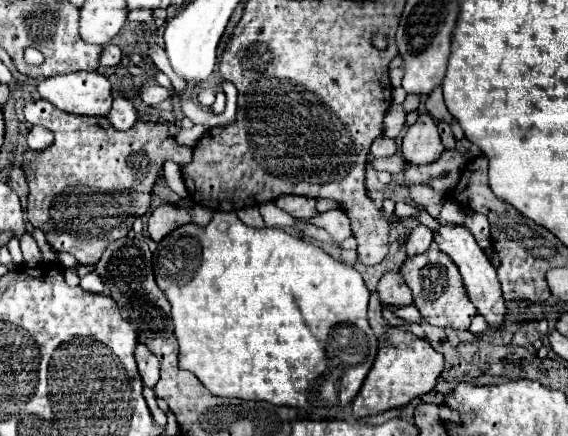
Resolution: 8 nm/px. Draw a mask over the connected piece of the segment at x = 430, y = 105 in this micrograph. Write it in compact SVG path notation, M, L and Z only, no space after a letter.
M434 89L428 99L426 99L426 109L428 113L434 117L436 123L450 123L452 121L452 115L448 113L446 105L444 105L444 99L442 99L442 89Z

